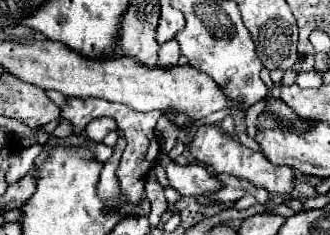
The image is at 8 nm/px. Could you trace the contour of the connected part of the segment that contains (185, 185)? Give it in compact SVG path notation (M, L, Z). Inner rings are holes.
M161 155L157 163L165 169L169 185L175 187L181 195L199 197L221 187L219 181L211 177L203 165L179 165L171 161L167 155Z

